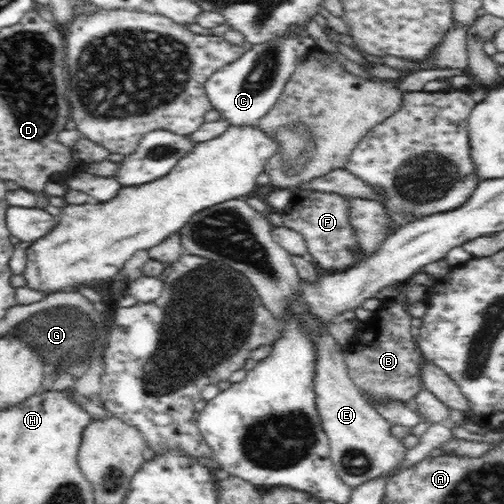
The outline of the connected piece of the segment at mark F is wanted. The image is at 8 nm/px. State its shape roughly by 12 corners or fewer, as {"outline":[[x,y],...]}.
{"outline":[[301,189],[281,210],[320,271],[366,256],[338,193]]}

